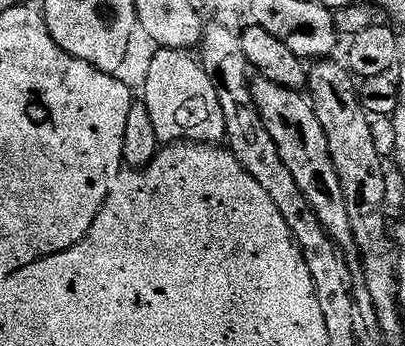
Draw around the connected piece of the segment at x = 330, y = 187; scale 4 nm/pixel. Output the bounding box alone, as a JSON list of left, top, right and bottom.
[250,76,377,328]

